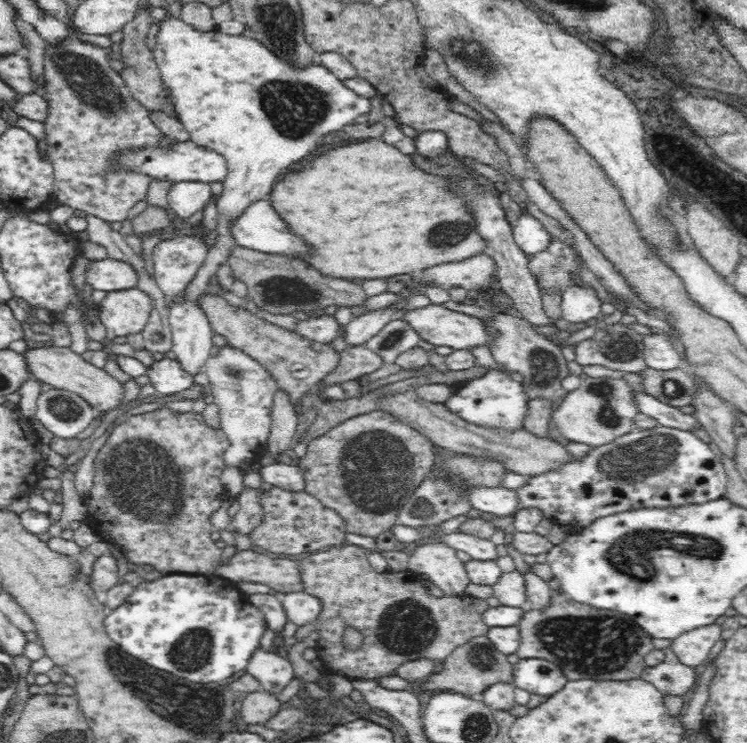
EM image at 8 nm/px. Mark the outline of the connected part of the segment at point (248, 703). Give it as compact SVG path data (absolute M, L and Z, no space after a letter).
M258 692L248 693L240 706L240 720L246 724L262 724L267 726L271 718L274 718L282 708L282 703L276 697Z

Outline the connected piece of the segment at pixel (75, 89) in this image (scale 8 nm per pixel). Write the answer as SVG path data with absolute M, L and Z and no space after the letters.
M73 35L63 45L46 48L45 76L50 86L43 95L49 102L50 110L43 124L47 130L44 142L52 168L52 197L81 214L89 214L109 223L122 222L138 202L146 201L150 183L154 180L151 174L129 166L123 157L142 149L158 148L158 144L168 137L158 126L154 126L150 110L134 99L122 76L110 67L107 57L109 48L80 42Z

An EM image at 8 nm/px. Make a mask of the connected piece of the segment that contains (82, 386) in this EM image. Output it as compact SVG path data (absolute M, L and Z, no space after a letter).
M53 345L49 348L30 349L23 355L33 378L41 381L46 387L54 387L80 395L93 406L96 412L107 413L110 410L122 408L126 404L123 384L103 368L86 362L70 348L57 348Z

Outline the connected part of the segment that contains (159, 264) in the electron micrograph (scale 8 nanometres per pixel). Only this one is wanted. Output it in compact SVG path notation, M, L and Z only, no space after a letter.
M200 221L196 228L198 230L188 230L185 233L176 235L173 239L160 241L153 248L154 279L156 286L162 292L162 301L164 301L164 309L166 310L169 310L177 302L184 286L192 280L198 266L202 264L202 260L206 256L206 250L210 238L213 236L213 231L203 221Z

